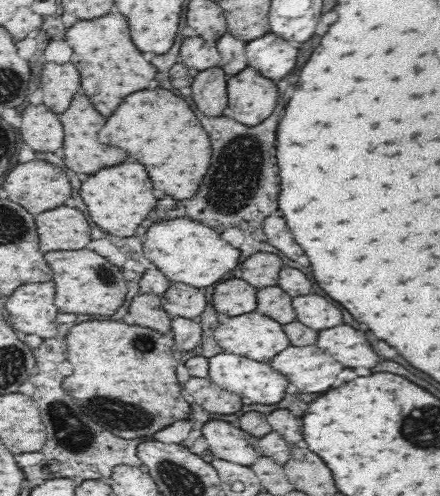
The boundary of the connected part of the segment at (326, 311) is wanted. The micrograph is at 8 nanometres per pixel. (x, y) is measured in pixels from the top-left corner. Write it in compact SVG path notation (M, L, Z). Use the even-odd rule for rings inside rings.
M303 295L293 299L293 307L297 319L311 329L324 330L337 327L343 323L341 311L333 307L325 297L319 295Z

